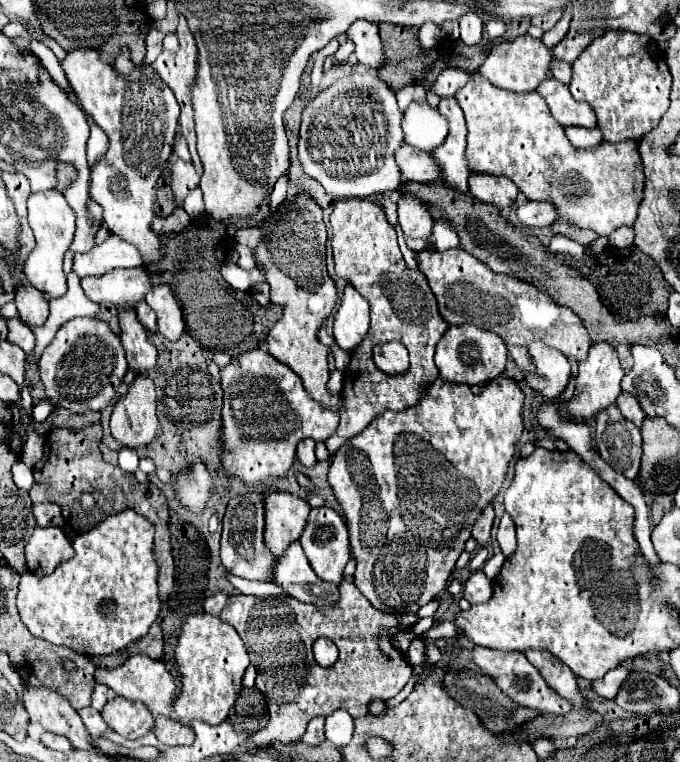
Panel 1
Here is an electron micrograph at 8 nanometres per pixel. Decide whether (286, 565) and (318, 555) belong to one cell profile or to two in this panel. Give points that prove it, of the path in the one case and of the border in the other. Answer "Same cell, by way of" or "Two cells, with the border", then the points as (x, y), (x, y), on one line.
Two cells, with the border (300, 541), (309, 559), (309, 564), (319, 575), (319, 578), (327, 582), (334, 582), (334, 585), (340, 585)

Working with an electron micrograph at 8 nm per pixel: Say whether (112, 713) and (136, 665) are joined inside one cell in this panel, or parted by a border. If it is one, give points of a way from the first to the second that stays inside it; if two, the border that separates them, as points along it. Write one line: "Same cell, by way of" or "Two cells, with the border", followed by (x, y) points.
Two cells, with the border (113, 694), (127, 698), (127, 700), (142, 702), (149, 708), (152, 715), (155, 716)

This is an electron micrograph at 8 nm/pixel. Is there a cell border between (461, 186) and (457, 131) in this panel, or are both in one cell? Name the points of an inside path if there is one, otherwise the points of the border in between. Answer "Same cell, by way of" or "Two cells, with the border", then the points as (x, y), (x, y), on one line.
Same cell, by way of (454, 159)

